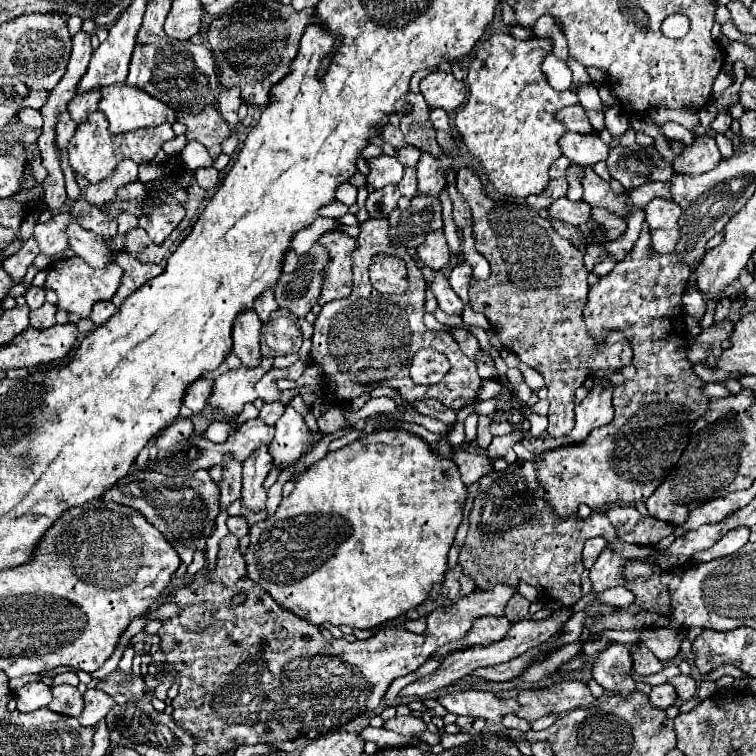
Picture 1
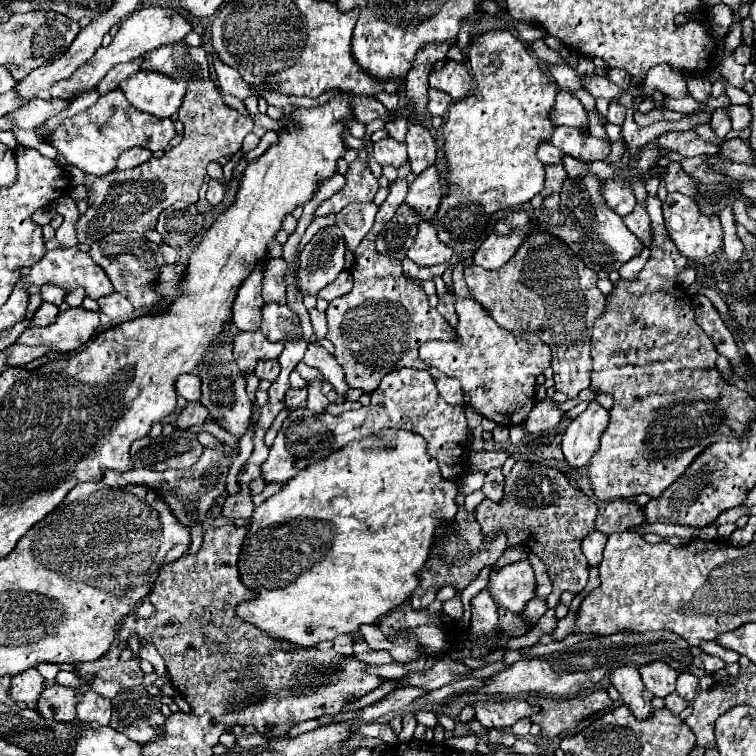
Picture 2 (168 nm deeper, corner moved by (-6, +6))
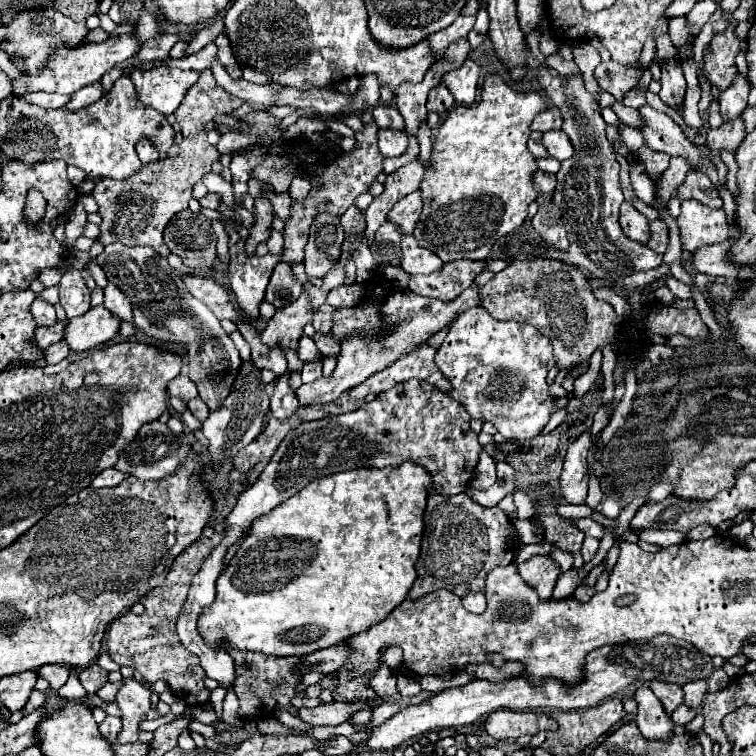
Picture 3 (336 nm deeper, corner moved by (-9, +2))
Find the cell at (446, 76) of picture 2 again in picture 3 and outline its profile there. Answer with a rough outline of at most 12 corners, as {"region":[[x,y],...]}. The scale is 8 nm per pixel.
{"region":[[467,58],[441,82],[457,104],[473,104],[479,66]]}

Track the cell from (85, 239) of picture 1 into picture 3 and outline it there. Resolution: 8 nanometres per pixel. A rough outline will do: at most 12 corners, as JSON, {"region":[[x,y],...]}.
{"region":[[153,248],[95,262],[131,296],[147,342],[183,342],[211,410],[233,392],[239,350]]}

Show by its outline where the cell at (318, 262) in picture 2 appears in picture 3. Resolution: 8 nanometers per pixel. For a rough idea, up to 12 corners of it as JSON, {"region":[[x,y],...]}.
{"region":[[337,216],[313,220],[303,260],[309,278],[339,264],[345,236]]}

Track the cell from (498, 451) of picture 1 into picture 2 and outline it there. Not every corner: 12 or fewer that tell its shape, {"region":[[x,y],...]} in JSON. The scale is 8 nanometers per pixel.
{"region":[[550,398],[532,408],[522,426],[528,434],[554,428],[564,412]]}

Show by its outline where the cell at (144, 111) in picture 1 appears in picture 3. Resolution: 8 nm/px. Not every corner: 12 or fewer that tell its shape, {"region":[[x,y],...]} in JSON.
{"region":[[133,70],[137,100],[173,114],[199,72]]}

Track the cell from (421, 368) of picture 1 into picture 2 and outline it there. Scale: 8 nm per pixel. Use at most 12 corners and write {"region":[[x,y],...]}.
{"region":[[456,298],[456,340],[419,348],[500,426],[536,404],[550,348]]}

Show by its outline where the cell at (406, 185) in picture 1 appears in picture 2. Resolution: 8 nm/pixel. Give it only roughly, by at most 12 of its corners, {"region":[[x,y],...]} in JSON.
{"region":[[408,122],[406,144],[412,172],[436,162],[432,132]]}

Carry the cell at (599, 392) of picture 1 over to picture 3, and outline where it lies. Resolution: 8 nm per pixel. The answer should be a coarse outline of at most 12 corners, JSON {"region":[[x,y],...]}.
{"region":[[591,432],[567,450],[561,496],[569,504],[587,498]]}

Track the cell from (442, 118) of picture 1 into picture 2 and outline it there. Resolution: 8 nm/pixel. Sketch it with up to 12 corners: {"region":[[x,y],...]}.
{"region":[[430,88],[430,114],[446,116],[450,96]]}

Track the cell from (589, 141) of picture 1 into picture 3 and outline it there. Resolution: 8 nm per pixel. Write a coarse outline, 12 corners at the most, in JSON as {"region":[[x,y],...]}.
{"region":[[563,130],[543,134],[549,156],[567,160],[573,156],[573,144]]}

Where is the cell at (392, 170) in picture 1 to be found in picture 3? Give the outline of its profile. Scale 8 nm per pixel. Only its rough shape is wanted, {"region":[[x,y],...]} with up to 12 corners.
{"region":[[379,130],[377,146],[383,158],[407,150],[405,132]]}

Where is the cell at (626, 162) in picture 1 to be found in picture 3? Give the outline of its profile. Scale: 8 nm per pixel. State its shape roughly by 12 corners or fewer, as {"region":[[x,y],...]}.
{"region":[[743,120],[707,130],[707,146],[735,154],[745,138]]}

